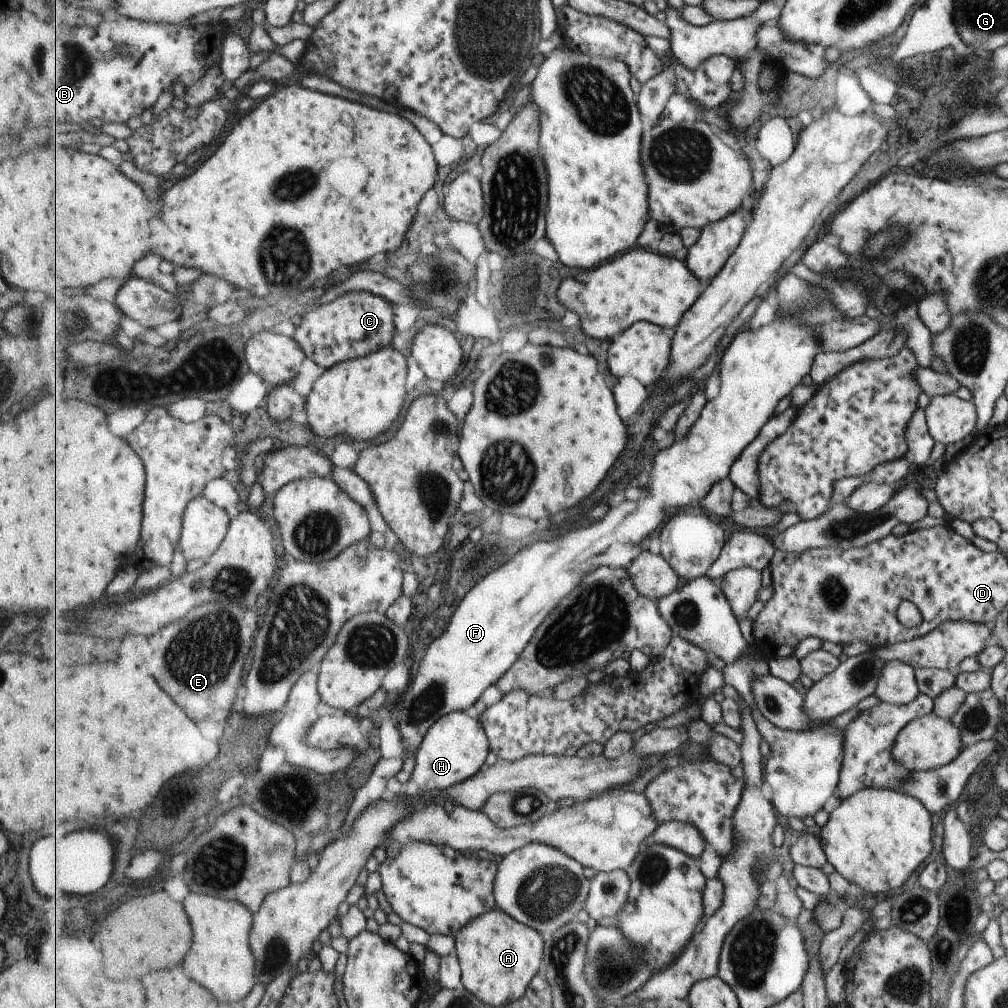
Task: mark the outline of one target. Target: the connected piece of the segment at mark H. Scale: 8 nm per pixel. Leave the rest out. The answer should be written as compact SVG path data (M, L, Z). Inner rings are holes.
M465 711L452 712L441 717L425 735L409 781L416 784L422 795L446 791L474 777L485 764L489 751L490 740L480 719L471 718Z

